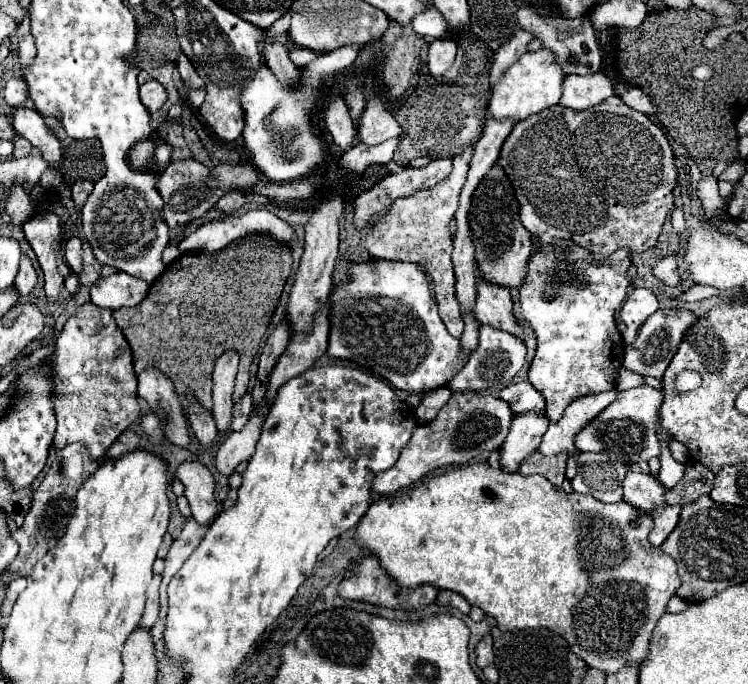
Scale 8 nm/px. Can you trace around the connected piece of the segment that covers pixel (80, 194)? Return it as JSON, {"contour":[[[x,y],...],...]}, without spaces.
{"contour":[[[78,180],[78,182],[72,184],[72,200],[74,200],[76,208],[84,206],[84,202],[90,196],[92,188],[94,188],[94,182],[88,182],[88,180]]]}

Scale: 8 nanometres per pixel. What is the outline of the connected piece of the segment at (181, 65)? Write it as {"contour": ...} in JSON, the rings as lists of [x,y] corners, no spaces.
{"contour":[[[184,54],[176,60],[176,66],[178,66],[178,72],[180,72],[186,86],[190,86],[190,88],[202,88],[204,86],[204,80],[196,74],[196,70],[192,68],[190,60]]]}

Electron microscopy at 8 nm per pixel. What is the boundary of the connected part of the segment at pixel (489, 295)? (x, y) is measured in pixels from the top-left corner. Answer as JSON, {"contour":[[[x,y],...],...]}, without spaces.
{"contour":[[[478,280],[478,298],[476,298],[476,318],[480,324],[510,332],[524,340],[524,328],[512,314],[510,290],[498,288],[496,284]]]}

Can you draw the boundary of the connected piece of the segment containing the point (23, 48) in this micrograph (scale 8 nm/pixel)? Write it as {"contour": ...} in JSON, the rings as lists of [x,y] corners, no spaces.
{"contour":[[[28,34],[24,42],[18,44],[18,58],[20,58],[20,70],[24,74],[24,68],[30,66],[30,62],[34,62],[36,56],[36,46],[34,46],[34,36]]]}

